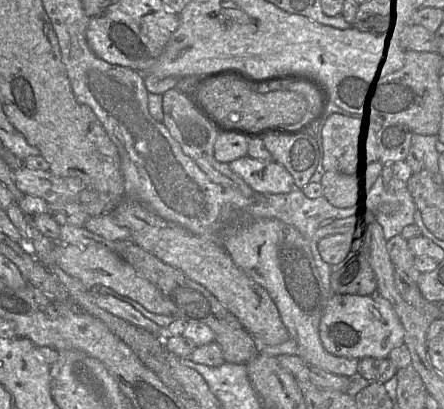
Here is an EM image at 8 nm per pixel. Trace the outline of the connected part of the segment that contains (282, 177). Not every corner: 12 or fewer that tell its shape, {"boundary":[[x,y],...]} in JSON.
{"boundary":[[247,155],[229,167],[257,193],[294,188],[291,174],[275,161]]}

